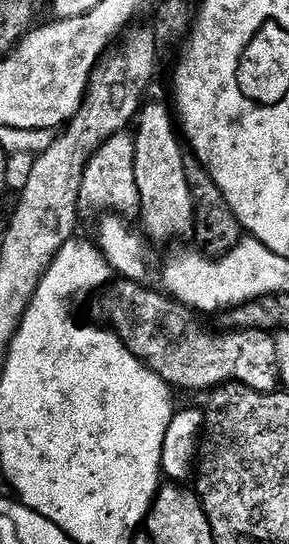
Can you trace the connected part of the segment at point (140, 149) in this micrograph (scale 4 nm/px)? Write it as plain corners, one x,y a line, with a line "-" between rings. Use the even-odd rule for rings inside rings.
148,104
138,113
138,129
134,128
132,132
135,142
135,180
141,205
140,228
151,241
174,240
177,236
186,236
189,232
191,235
195,231
196,201
190,180
186,177
188,160
182,157
182,150
178,146
179,133
171,109
169,112
162,104

